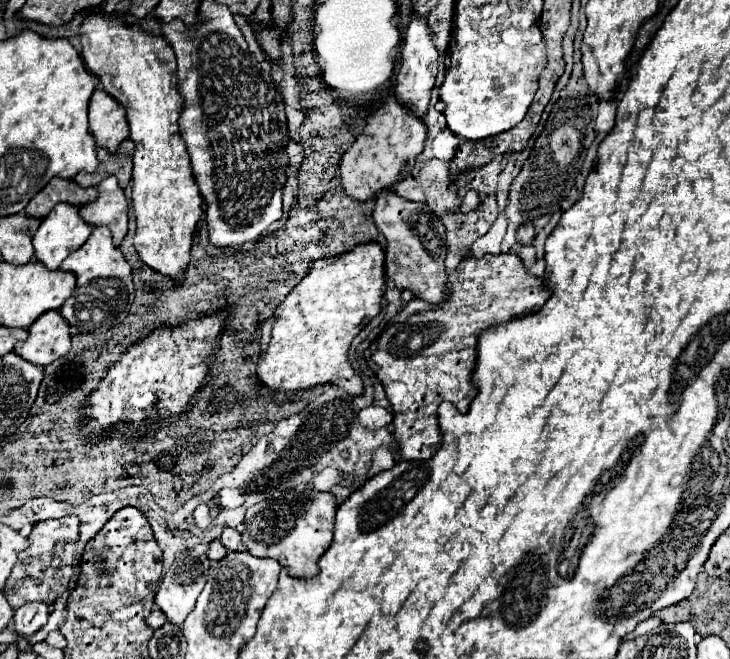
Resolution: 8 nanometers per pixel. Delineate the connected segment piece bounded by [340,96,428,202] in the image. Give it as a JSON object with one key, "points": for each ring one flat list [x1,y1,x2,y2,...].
{"points":[[396,96,384,98,384,102,374,110,374,114,370,114,366,134,360,134,340,160,340,178,346,194,354,200,364,202,376,192,400,180,402,174,412,168,414,158,424,150,426,132,426,122,410,108,400,104]]}

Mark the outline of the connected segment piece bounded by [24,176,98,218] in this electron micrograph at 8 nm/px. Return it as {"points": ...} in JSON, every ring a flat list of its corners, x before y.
{"points":[[52,178,24,208,24,212,28,216,34,218,42,218,46,216,58,202,70,202,74,206,80,206,88,200,96,200,96,186,84,188,80,184,76,184,72,178]]}

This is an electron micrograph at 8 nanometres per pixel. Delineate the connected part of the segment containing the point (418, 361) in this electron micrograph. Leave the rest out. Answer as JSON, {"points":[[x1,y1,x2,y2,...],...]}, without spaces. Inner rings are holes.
{"points":[[486,254,482,258,468,256,458,268,448,272,446,290,450,290,438,306,428,304,420,298,410,300,382,330,382,334,364,350,364,358,376,378,384,384,386,396,392,404,394,412,394,440,398,446,398,454,402,460,428,460,432,458,440,444,442,436,438,432,436,406,442,400,452,402,460,412,468,412,468,404,474,398,474,386,470,384,470,374,476,360,476,342,478,336,492,328,494,324,504,324,516,316,538,312,548,300,550,292,542,288,542,280,538,276,530,276,522,266,522,260,516,254],[404,312,412,312,408,322,404,322]]}

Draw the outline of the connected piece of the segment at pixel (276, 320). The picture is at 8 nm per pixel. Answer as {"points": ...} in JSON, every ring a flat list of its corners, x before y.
{"points":[[376,242,360,244,334,258,316,260,302,282,262,324,262,328,270,330,270,342,258,356,258,378,270,390,306,390,320,384,334,384,350,396,360,396,362,380,348,362,348,346,380,312,382,296,384,252]]}

